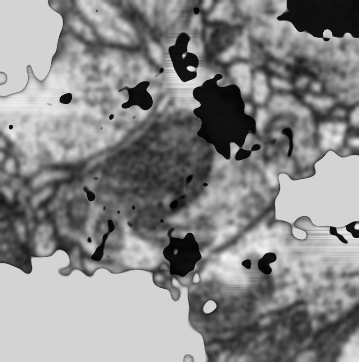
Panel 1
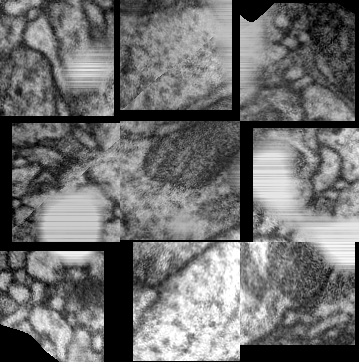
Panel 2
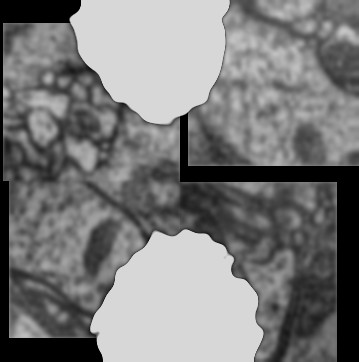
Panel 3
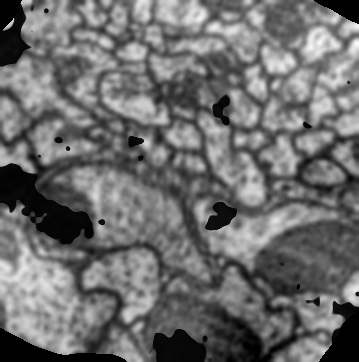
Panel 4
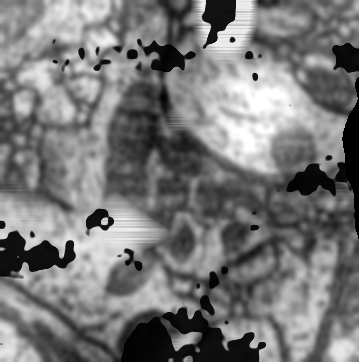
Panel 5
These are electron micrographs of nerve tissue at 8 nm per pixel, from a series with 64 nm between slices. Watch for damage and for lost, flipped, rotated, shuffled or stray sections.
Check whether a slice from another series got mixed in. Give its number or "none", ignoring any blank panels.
4

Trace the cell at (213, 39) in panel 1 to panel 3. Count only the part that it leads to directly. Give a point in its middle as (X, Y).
(100, 95)

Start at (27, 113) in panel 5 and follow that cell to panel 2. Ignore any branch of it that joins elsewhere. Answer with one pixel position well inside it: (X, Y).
(48, 263)

